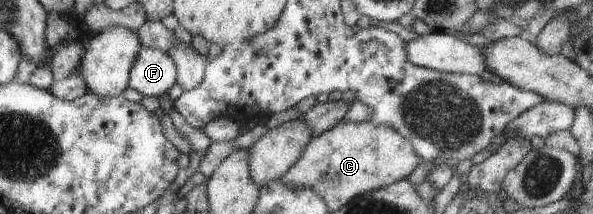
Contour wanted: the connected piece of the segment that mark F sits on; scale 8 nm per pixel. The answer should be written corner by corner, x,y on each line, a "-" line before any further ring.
142,47
140,53
137,54
136,61
133,62
133,66
129,70
128,86
137,90
141,96
158,97
167,94
168,89
176,82
177,69
173,58
163,50

